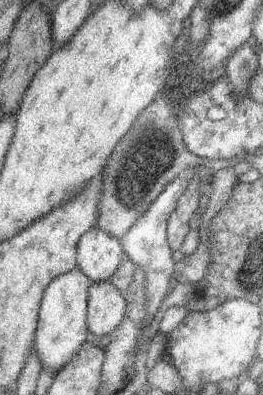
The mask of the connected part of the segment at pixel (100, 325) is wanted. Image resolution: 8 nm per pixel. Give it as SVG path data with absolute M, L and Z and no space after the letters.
M91 282L88 289L86 322L92 339L110 335L126 312L126 299L112 283Z

